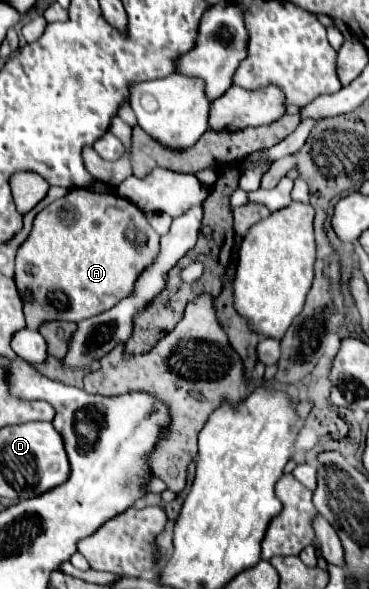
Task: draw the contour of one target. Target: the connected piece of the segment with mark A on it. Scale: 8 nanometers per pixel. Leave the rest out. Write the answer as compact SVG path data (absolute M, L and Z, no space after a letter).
M86 189L70 191L66 197L42 209L26 243L16 255L16 287L24 301L24 315L30 329L42 321L82 321L112 309L120 299L128 297L138 275L154 261L160 235L148 225L144 213L130 201L114 193L94 193Z

